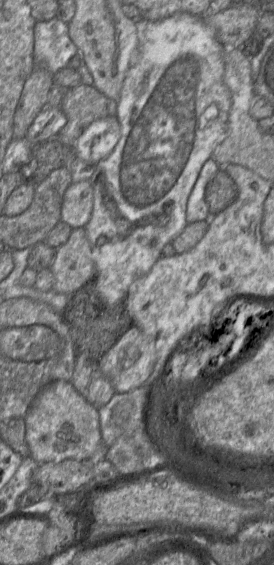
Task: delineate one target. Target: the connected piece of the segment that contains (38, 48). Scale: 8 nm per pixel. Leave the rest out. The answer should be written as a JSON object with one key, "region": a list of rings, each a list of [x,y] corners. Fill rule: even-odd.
{"region":[[[56,17],[37,21],[34,26],[35,67],[40,66],[51,74],[68,66],[70,59],[79,52],[69,36],[68,24]]]}

